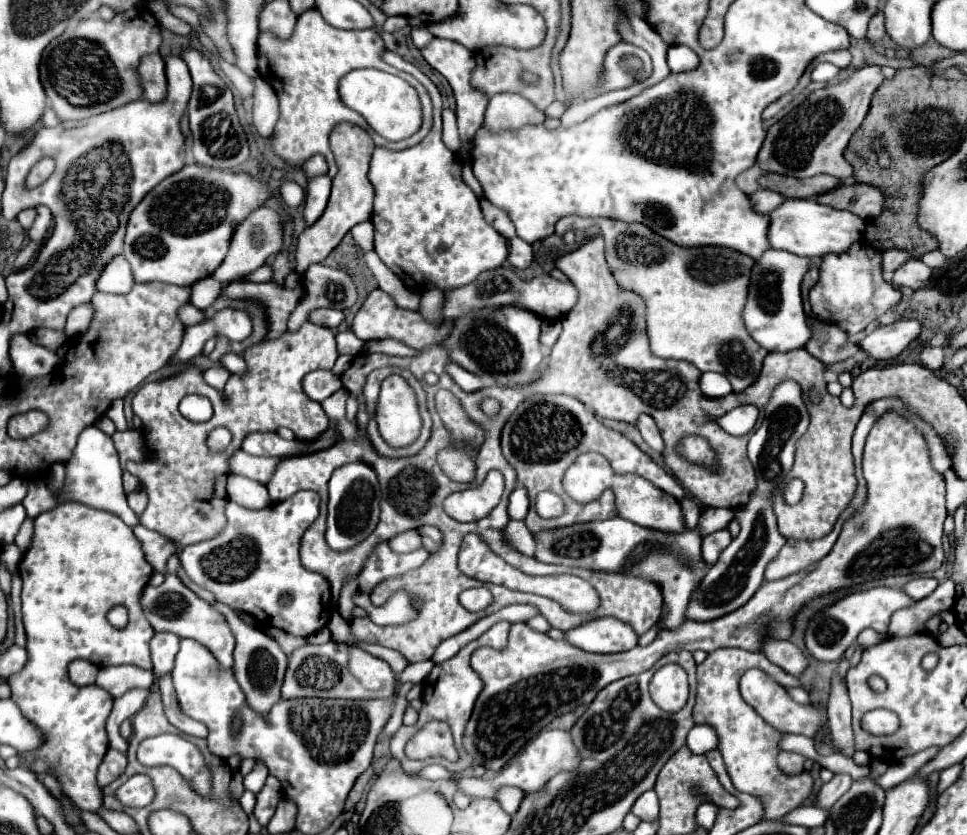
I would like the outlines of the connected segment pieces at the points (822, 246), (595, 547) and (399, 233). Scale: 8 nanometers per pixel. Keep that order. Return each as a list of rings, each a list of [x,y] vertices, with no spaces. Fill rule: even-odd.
[[[787,199],[783,207],[777,207],[771,215],[771,227],[769,227],[769,243],[773,249],[791,251],[801,257],[825,257],[829,253],[845,253],[853,243],[863,241],[867,221],[859,215],[845,211],[845,209],[833,209],[829,205],[821,205],[815,199]]]
[[[621,517],[547,531],[543,535],[535,535],[535,541],[537,541],[535,559],[541,563],[585,567],[607,573],[627,573],[657,583],[663,595],[663,605],[667,607],[667,613],[657,623],[659,631],[675,631],[687,621],[685,611],[689,595],[703,579],[709,567],[701,559],[701,537],[697,531],[673,535],[635,525]]]
[[[385,51],[383,57],[389,65],[395,65],[397,69],[411,73],[419,83],[425,85],[425,89],[431,95],[433,107],[435,107],[435,111],[433,111],[435,123],[433,123],[431,133],[419,145],[415,145],[411,149],[403,149],[397,153],[381,153],[381,147],[377,147],[373,151],[369,181],[373,183],[373,189],[375,189],[375,205],[373,205],[373,215],[371,215],[371,221],[375,225],[375,253],[407,287],[411,287],[419,293],[433,289],[433,287],[437,287],[441,291],[463,287],[463,285],[475,281],[479,273],[503,265],[503,261],[507,259],[507,239],[501,233],[497,233],[483,219],[479,199],[461,179],[459,155],[449,151],[441,141],[443,103],[441,103],[439,89],[433,85],[433,81],[427,75],[423,75],[415,65],[411,65],[403,57],[395,55],[391,51]]]

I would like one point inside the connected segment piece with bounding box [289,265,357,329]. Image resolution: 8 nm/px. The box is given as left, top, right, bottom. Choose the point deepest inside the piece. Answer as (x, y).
(324, 287)

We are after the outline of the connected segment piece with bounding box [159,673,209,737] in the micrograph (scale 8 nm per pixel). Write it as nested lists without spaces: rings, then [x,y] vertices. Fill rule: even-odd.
[[[171,673],[163,675],[159,679],[159,689],[161,689],[161,697],[163,697],[163,705],[165,705],[165,713],[169,717],[169,721],[181,731],[181,733],[187,733],[187,735],[193,735],[193,737],[207,737],[207,727],[191,717],[187,717],[179,703],[177,703],[177,697],[175,697],[175,689],[173,689],[173,681],[171,681]]]

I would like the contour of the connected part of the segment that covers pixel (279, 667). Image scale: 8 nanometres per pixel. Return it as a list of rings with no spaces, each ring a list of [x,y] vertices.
[[[215,601],[213,607],[219,609],[227,617],[227,623],[229,623],[229,627],[231,627],[235,639],[237,639],[235,665],[233,665],[235,679],[241,685],[241,689],[247,697],[247,703],[263,715],[273,707],[273,703],[277,703],[281,699],[281,683],[283,683],[283,675],[285,675],[285,669],[287,669],[287,655],[281,651],[277,641],[273,641],[265,631],[261,631],[257,627],[251,627],[245,621],[241,621],[237,617],[237,613],[231,607],[227,607],[225,603]]]

